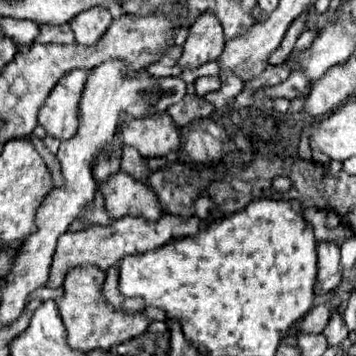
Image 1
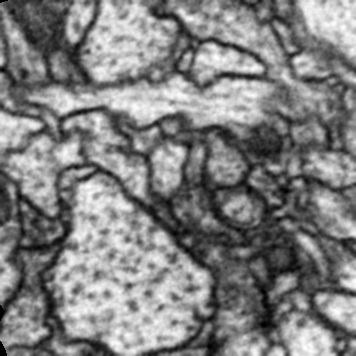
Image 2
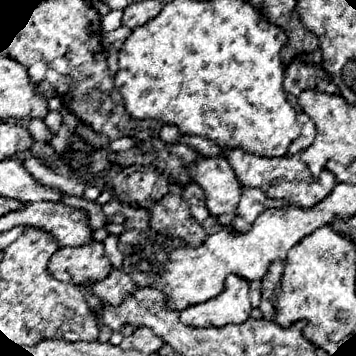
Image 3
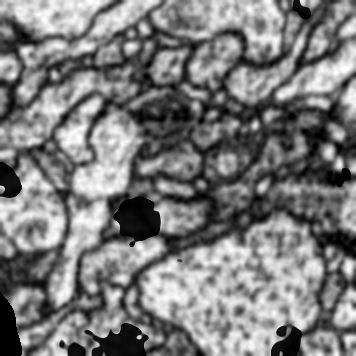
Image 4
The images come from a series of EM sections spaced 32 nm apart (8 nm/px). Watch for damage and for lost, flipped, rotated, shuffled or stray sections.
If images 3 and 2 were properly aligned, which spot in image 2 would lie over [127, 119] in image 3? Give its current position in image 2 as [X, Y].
[219, 272]

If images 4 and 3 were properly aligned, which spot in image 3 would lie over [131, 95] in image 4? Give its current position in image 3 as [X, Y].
[158, 293]

